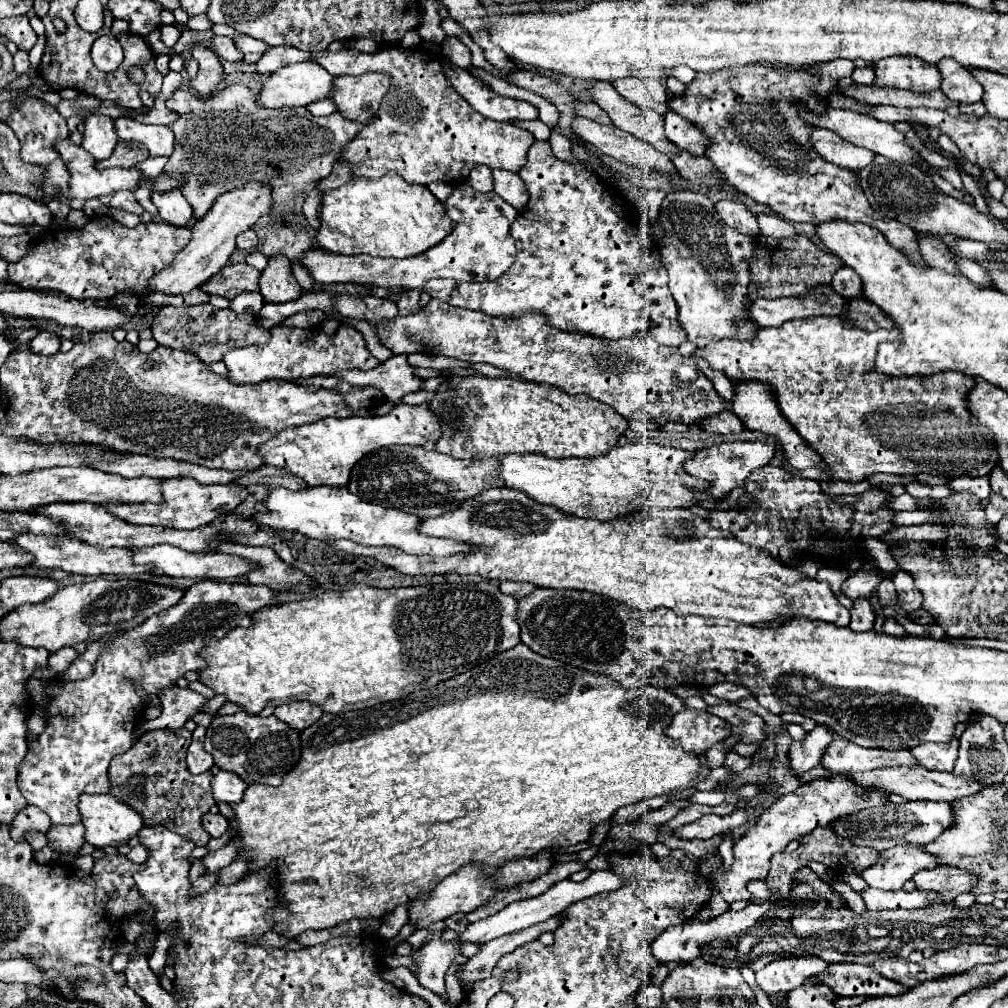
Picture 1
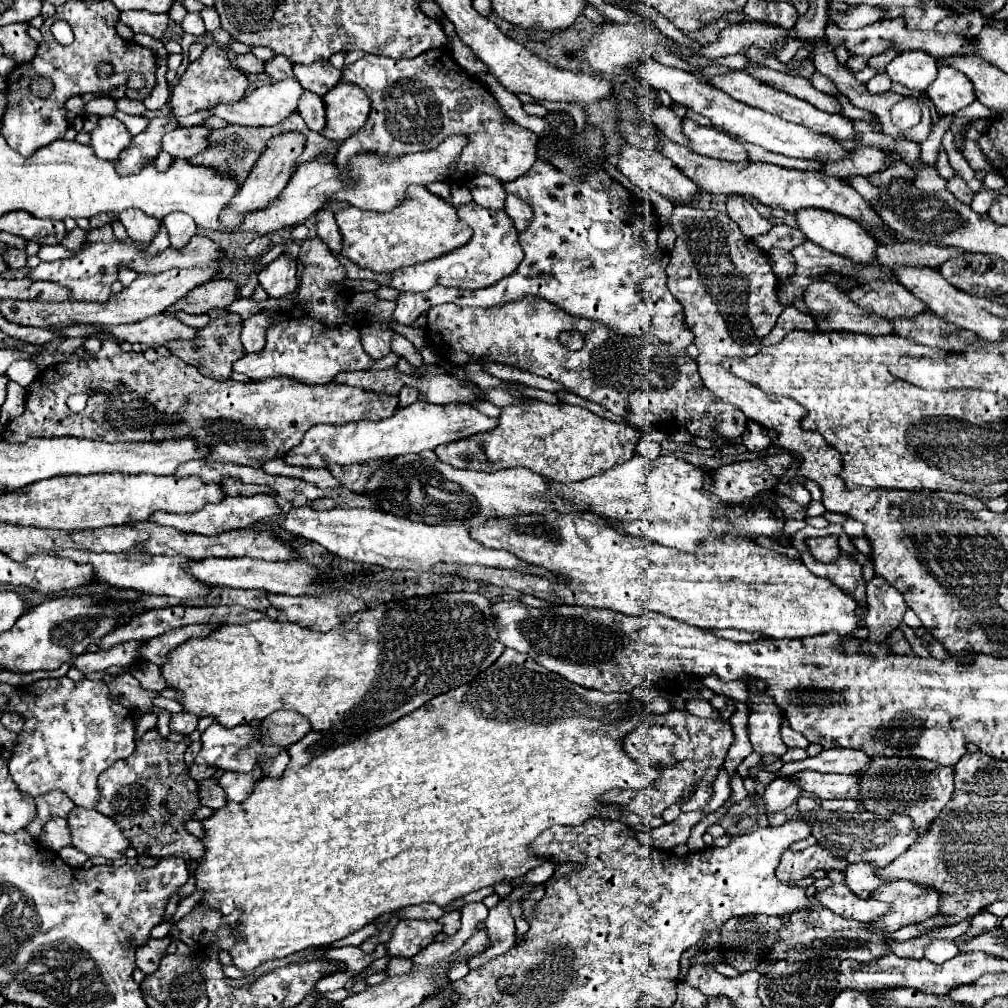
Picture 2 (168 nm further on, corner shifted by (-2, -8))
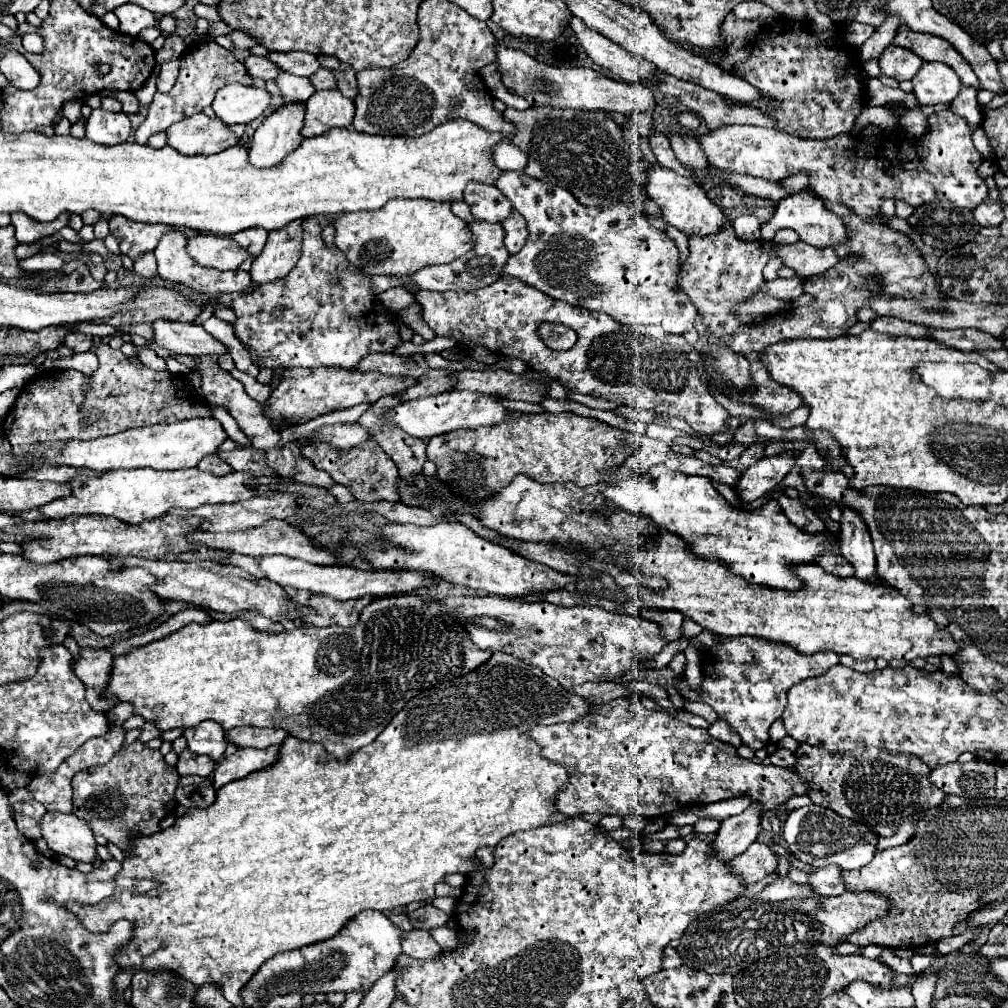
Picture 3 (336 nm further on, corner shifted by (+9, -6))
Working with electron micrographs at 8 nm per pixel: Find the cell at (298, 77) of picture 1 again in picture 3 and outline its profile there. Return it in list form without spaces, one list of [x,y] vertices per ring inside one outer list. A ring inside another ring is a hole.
[[[234,83],[216,92],[212,108],[224,124],[250,124],[270,108],[272,94],[264,88]]]

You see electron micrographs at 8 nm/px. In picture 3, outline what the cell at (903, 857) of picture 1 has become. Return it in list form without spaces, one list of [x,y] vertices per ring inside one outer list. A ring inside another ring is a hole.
[[[824,866],[824,868],[818,868],[816,872],[810,872],[808,876],[810,876],[808,884],[820,896],[840,896],[846,892],[842,870],[838,866]]]

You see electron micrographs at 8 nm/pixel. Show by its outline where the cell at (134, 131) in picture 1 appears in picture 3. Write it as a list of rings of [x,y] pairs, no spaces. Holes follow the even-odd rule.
[[[192,114],[190,118],[176,122],[166,130],[166,138],[168,146],[186,156],[218,154],[238,144],[238,138],[222,120],[208,118],[206,114]]]

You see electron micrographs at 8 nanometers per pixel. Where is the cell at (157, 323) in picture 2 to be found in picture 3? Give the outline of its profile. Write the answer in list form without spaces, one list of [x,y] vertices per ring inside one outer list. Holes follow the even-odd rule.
[[[154,320],[150,322],[154,330],[154,338],[146,340],[148,344],[156,344],[160,348],[170,350],[172,354],[226,354],[228,348],[204,332],[198,324],[186,322],[170,322],[170,320]]]

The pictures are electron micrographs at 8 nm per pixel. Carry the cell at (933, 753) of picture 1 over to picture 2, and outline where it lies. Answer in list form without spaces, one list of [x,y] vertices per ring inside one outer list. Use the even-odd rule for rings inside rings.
[[[869,756],[871,764],[865,772],[859,772],[861,778],[861,796],[857,800],[863,806],[863,812],[871,814],[901,814],[909,816],[917,824],[917,832],[927,828],[931,820],[941,812],[941,808],[951,800],[953,794],[953,768],[939,766],[931,760],[917,758],[885,758]]]

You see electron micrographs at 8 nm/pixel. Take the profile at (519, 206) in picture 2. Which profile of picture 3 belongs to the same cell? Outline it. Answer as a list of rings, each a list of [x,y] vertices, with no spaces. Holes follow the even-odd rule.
[[[512,210],[508,218],[504,218],[502,222],[502,228],[506,230],[506,238],[504,238],[504,244],[508,248],[510,254],[516,254],[522,250],[526,238],[528,238],[528,230],[526,230],[526,220],[522,218],[520,212]]]

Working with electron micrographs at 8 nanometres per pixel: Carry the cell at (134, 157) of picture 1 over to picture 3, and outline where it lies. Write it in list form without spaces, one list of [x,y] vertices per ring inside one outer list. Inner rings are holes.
[[[206,42],[206,44],[192,44],[180,62],[180,74],[178,80],[172,88],[172,92],[168,94],[156,94],[150,108],[148,108],[148,116],[146,120],[138,126],[136,130],[136,144],[146,144],[148,138],[152,134],[164,132],[168,126],[172,126],[174,122],[180,122],[184,118],[188,118],[194,112],[202,112],[206,106],[212,104],[214,94],[218,92],[218,88],[226,86],[226,84],[252,84],[252,78],[246,74],[246,68],[242,66],[240,60],[234,58],[234,54],[226,48],[222,48],[216,42]]]

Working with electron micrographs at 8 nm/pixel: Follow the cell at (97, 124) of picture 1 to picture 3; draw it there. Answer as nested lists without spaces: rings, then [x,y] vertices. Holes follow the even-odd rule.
[[[102,108],[92,110],[86,122],[86,138],[102,144],[102,146],[116,146],[126,142],[130,136],[130,120],[124,112],[106,112]]]

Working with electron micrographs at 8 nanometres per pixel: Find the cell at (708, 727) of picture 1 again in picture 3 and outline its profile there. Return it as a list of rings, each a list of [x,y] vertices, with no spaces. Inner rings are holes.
[[[616,698],[608,704],[602,704],[602,710],[594,718],[582,718],[574,724],[554,724],[554,726],[536,726],[530,730],[542,746],[542,756],[564,764],[574,770],[564,794],[558,796],[558,810],[568,816],[582,814],[638,814],[646,818],[662,818],[676,810],[678,804],[710,804],[740,794],[748,794],[752,800],[760,800],[766,806],[766,812],[772,812],[776,806],[784,804],[792,796],[810,794],[810,782],[802,780],[800,774],[790,768],[764,766],[752,760],[742,760],[736,754],[736,748],[712,738],[706,728],[692,728],[686,722],[680,722],[666,712],[648,710],[642,702],[630,698]]]

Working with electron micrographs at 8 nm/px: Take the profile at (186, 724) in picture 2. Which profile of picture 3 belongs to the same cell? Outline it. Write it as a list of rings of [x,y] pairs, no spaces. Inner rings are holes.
[[[146,722],[146,724],[142,726],[142,734],[138,736],[138,740],[148,742],[148,740],[152,740],[152,738],[158,738],[160,734],[162,734],[162,730],[158,730],[154,722]]]

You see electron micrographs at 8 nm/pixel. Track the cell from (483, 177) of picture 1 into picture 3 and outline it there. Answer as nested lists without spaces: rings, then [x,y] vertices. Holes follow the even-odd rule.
[[[474,180],[468,182],[464,190],[464,202],[470,206],[474,218],[488,222],[500,222],[512,210],[512,204],[504,198],[504,194],[496,186]]]

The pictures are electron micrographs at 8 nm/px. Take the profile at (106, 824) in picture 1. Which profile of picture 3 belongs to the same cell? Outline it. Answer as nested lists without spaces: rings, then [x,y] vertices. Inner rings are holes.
[[[46,812],[42,818],[42,834],[48,846],[62,856],[70,856],[80,862],[94,862],[98,856],[94,832],[88,822],[76,814]]]

